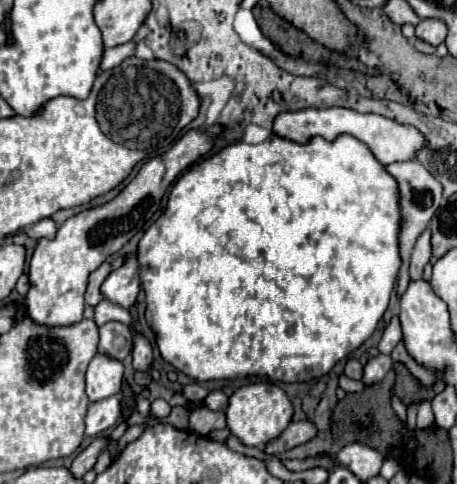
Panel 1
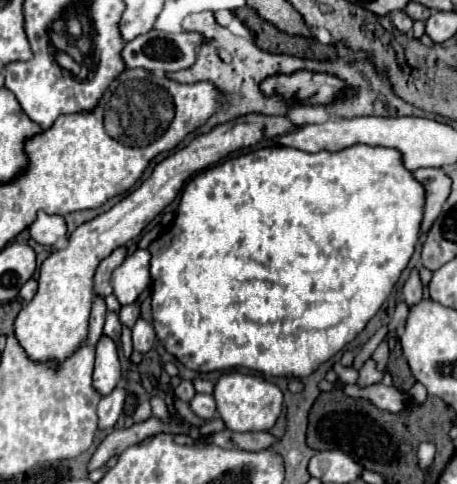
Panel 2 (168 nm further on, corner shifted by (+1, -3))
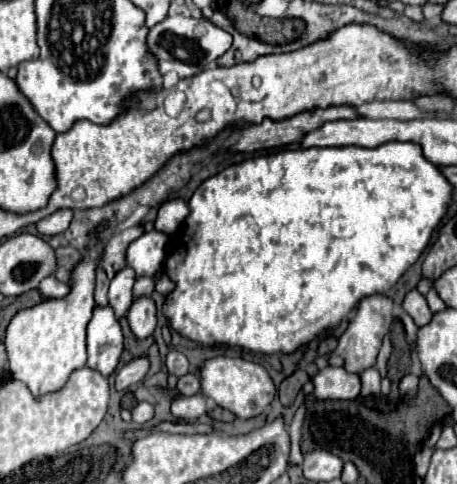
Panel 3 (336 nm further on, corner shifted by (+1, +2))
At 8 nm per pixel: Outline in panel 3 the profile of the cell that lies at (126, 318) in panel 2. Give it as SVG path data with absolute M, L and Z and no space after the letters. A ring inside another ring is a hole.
M139 277L133 285L133 301L149 297L153 293L153 277Z

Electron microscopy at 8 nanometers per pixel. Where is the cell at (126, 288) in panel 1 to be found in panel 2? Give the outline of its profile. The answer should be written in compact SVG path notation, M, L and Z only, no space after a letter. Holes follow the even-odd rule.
M135 250L113 272L113 278L111 278L113 294L117 296L121 306L133 304L139 298L139 294L149 286L151 282L149 260L151 260L149 250Z

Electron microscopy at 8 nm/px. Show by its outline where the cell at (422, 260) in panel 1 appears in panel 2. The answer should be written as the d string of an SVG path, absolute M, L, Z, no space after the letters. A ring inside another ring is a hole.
M411 270L411 276L409 280L405 282L403 286L403 298L405 298L405 304L411 308L415 304L421 302L421 292L423 292L423 286L421 286L421 280L419 280L419 274L417 270Z

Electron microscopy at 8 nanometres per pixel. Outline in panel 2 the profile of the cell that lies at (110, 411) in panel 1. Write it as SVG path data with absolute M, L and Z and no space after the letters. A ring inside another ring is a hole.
M117 386L111 394L103 396L97 408L99 414L99 428L113 428L119 414L123 412L123 402L125 402L125 394L127 390L123 390L121 386Z

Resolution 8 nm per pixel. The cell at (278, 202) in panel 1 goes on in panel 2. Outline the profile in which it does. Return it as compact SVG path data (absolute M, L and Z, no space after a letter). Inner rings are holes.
M355 144L355 146L349 146L337 154L329 154L329 152L317 152L317 154L309 154L309 152L303 152L303 150L295 150L295 148L285 148L285 146L271 146L271 148L259 148L259 150L253 150L249 154L241 154L237 158L229 158L201 174L197 174L195 178L191 178L183 190L183 196L181 196L181 202L179 202L179 208L177 208L177 214L175 214L175 222L171 228L167 228L165 232L161 232L161 236L157 240L151 242L149 246L149 252L151 252L151 288L153 288L153 328L159 336L159 340L163 342L163 346L181 362L185 364L187 368L191 370L197 370L197 372L213 372L213 370L229 370L229 368L239 368L239 366L245 366L245 368L251 368L251 370L257 370L265 376L309 376L319 364L323 364L325 360L333 358L337 352L341 352L363 328L365 324L377 314L377 310L383 306L383 302L387 300L389 292L393 290L395 282L399 280L401 272L405 270L405 266L409 264L411 256L413 256L413 250L415 250L415 244L419 240L419 230L421 230L421 220L423 220L423 206L425 206L425 188L423 184L413 176L411 170L407 170L403 166L403 158L401 158L401 152L395 150L395 148L379 148L379 146L365 146L365 144Z

